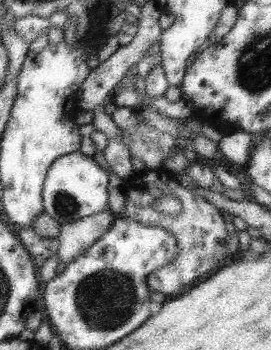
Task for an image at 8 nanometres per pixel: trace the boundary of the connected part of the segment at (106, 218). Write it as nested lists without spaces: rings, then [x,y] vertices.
[[[104,211],[61,226],[57,237],[59,248],[56,256],[59,262],[66,265],[86,253],[87,248],[94,245],[114,221],[115,215]]]

